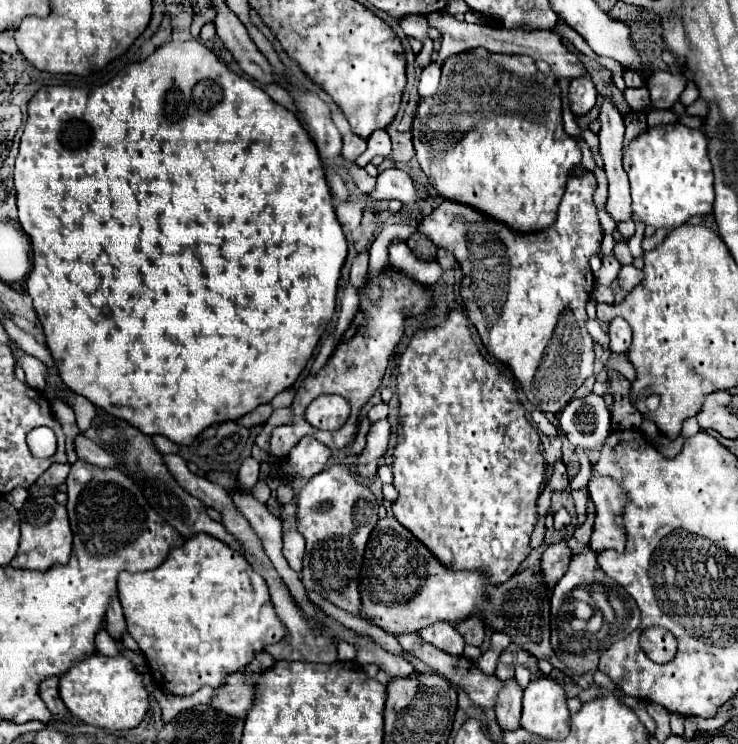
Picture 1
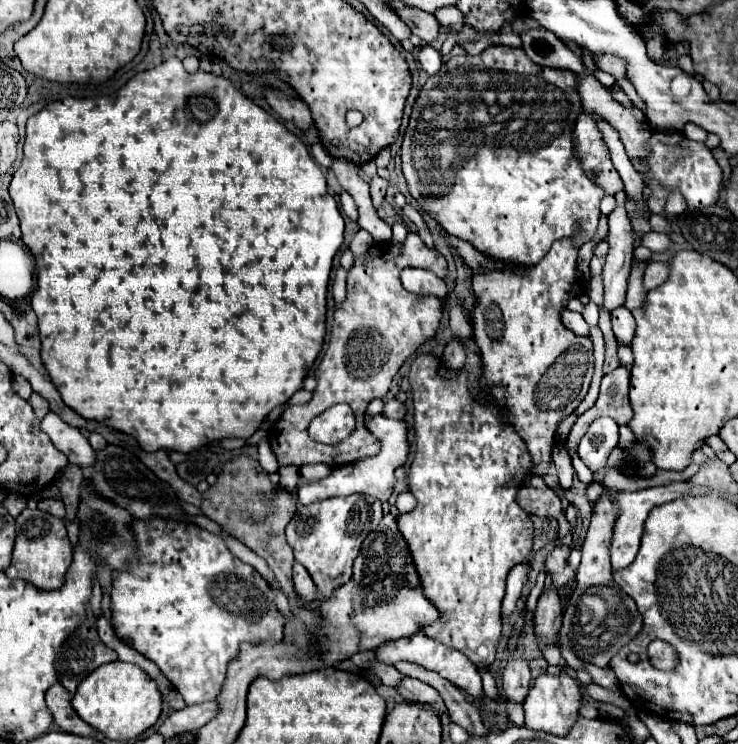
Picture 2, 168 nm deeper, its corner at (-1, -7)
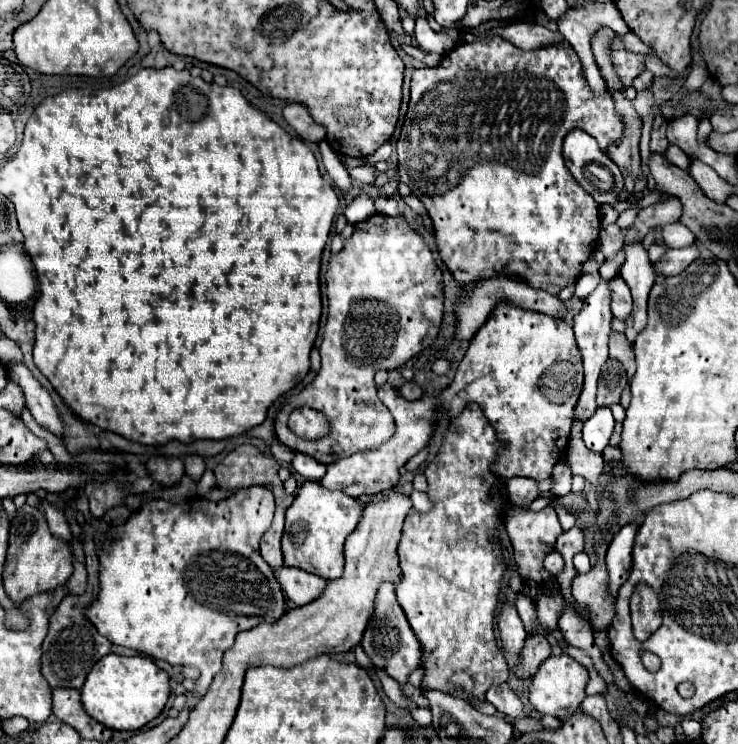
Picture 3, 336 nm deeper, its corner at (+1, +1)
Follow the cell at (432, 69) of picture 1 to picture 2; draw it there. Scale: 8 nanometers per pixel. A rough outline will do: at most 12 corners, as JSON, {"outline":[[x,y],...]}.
{"outline":[[431,45],[419,49],[419,63],[427,75],[441,67],[441,55]]}

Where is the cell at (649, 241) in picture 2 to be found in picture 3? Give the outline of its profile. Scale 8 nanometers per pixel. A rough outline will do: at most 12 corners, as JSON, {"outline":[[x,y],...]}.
{"outline":[[679,223],[663,225],[667,247],[689,247],[695,241],[691,231]]}

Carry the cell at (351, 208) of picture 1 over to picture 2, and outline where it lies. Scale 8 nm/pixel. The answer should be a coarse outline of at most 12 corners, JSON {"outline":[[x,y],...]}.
{"outline":[[341,191],[339,201],[345,215],[357,221],[357,205],[349,193]]}

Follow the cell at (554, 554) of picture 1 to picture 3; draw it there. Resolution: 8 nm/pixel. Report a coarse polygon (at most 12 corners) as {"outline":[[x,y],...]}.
{"outline":[[545,633],[525,639],[517,667],[519,677],[531,677],[551,655]]}

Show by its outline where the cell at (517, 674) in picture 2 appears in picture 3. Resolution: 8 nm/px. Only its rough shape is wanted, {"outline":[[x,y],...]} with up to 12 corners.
{"outline":[[515,607],[499,615],[503,649],[519,657],[527,639]]}

